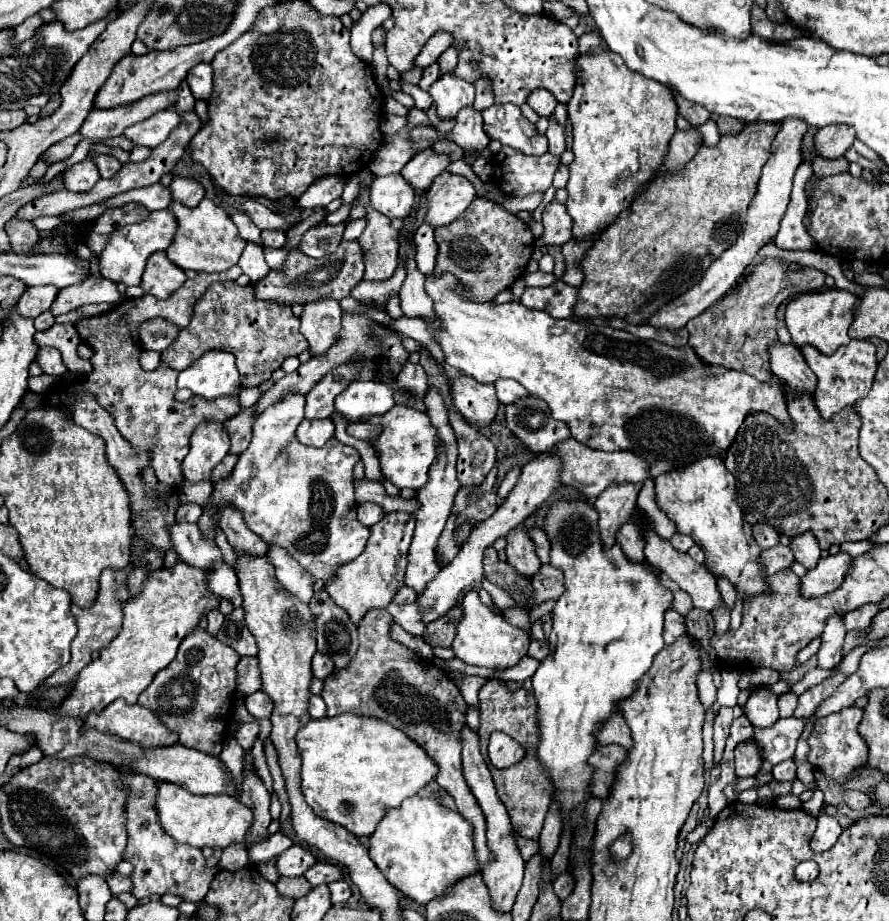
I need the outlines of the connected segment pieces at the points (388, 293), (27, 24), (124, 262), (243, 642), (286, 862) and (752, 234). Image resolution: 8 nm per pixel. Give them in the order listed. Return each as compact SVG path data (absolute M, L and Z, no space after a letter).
M399 256L399 264L397 270L391 278L387 280L361 280L353 290L351 296L357 298L359 302L373 302L379 306L379 310L385 310L389 298L401 288L403 280L405 280L407 272L405 272L405 258Z
M37 14L31 16L31 18L27 18L27 20L21 22L19 26L15 26L15 36L11 38L11 44L15 46L15 44L21 44L21 42L29 40L41 24L43 24L43 20L41 20Z
M169 208L151 212L139 224L119 228L111 236L107 248L103 250L103 254L99 257L101 275L115 283L123 282L127 286L139 286L147 258L157 250L167 250L171 246L173 238L175 238L175 232L177 232L177 220L175 220L175 216Z
M235 608L225 616L225 622L221 630L217 632L217 638L231 646L239 656L257 656L257 644L255 636L245 626L245 612L243 608Z
M297 844L287 848L281 856L277 856L275 862L279 876L301 876L313 864L315 864L315 856Z
M789 118L787 122L781 122L781 130L775 136L773 146L771 146L771 158L763 166L761 180L759 180L759 186L757 186L757 194L755 194L755 198L751 200L751 206L749 206L745 232L737 238L737 242L727 252L723 252L723 256L719 260L715 260L709 266L709 270L703 274L703 278L697 286L693 286L691 290L687 290L679 298L673 298L663 308L659 308L653 314L653 318L649 318L649 324L653 328L667 328L667 330L685 328L685 324L691 318L695 318L699 312L707 310L719 298L723 298L735 286L735 282L741 278L741 274L747 270L747 266L751 266L757 260L757 250L765 242L771 242L775 238L775 234L779 230L779 222L781 222L781 218L787 210L787 204L789 204L789 194L791 194L795 170L803 160L801 158L801 140L803 140L805 130L807 130L807 124L799 122L797 118Z

